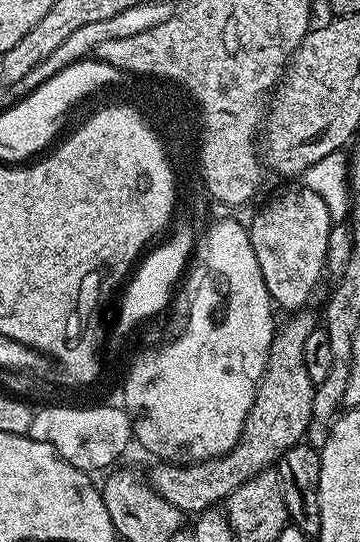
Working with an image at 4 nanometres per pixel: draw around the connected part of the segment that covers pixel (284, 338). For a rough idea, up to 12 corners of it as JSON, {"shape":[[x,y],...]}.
{"shape":[[310,311],[278,326],[239,443],[149,483],[198,515],[300,444],[315,385]]}

